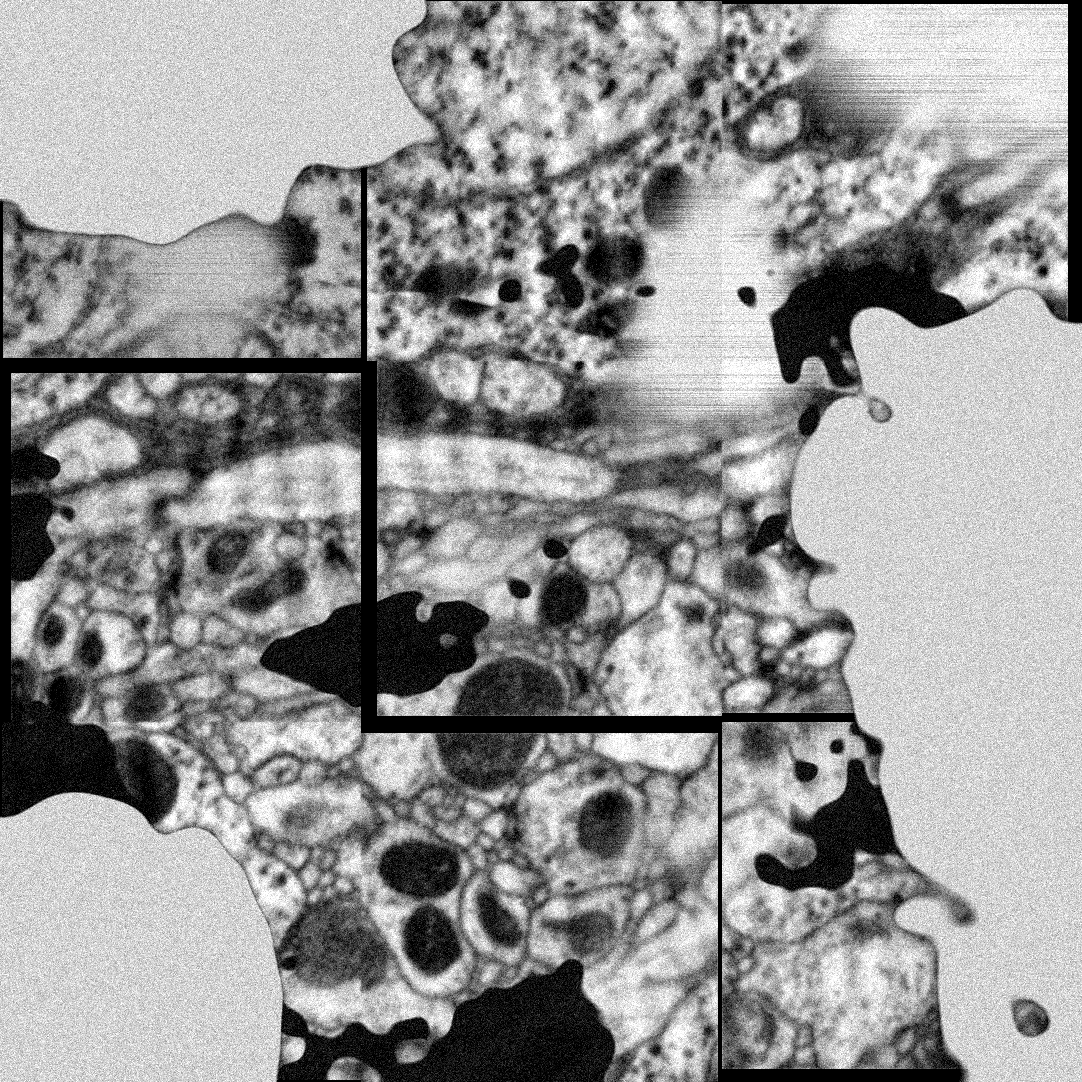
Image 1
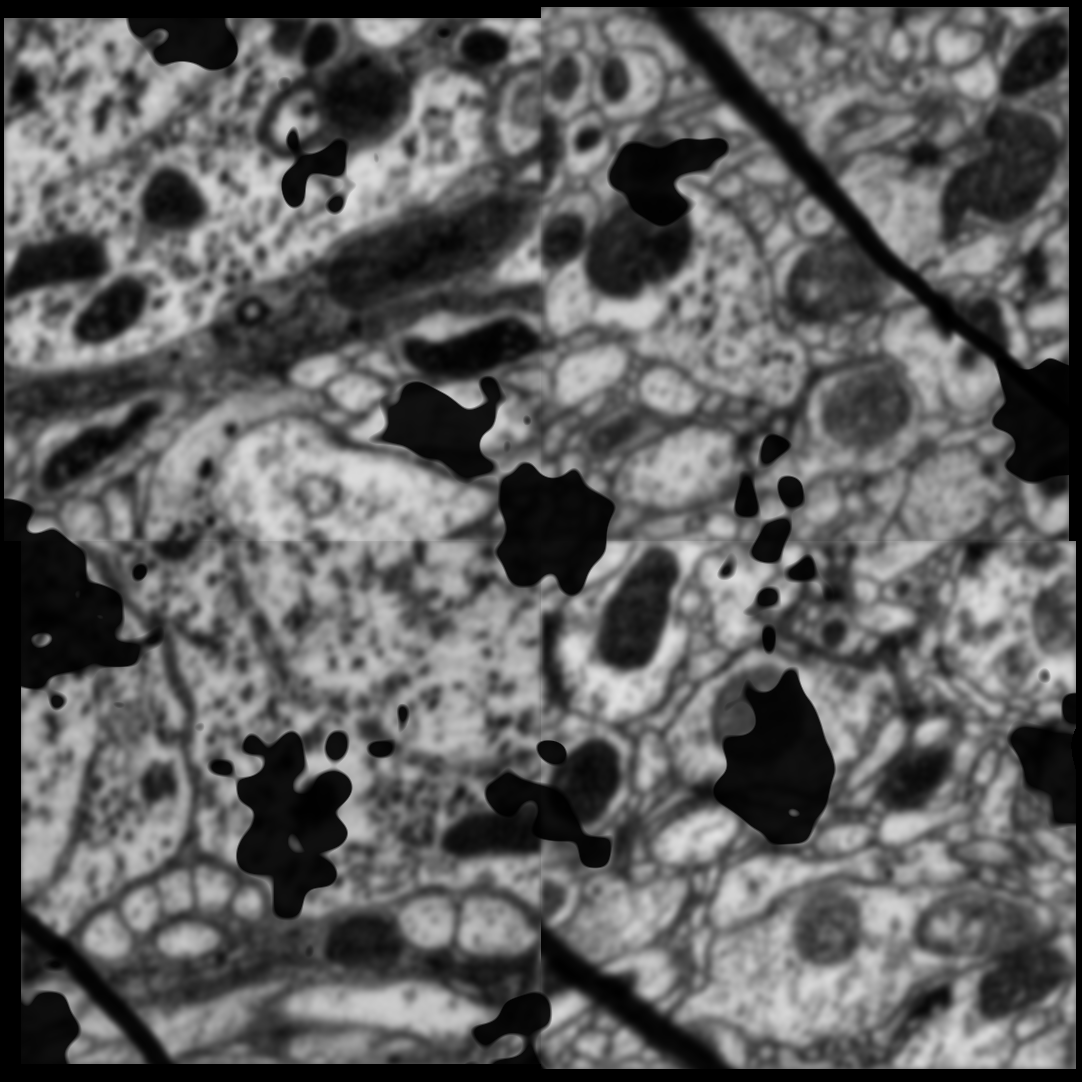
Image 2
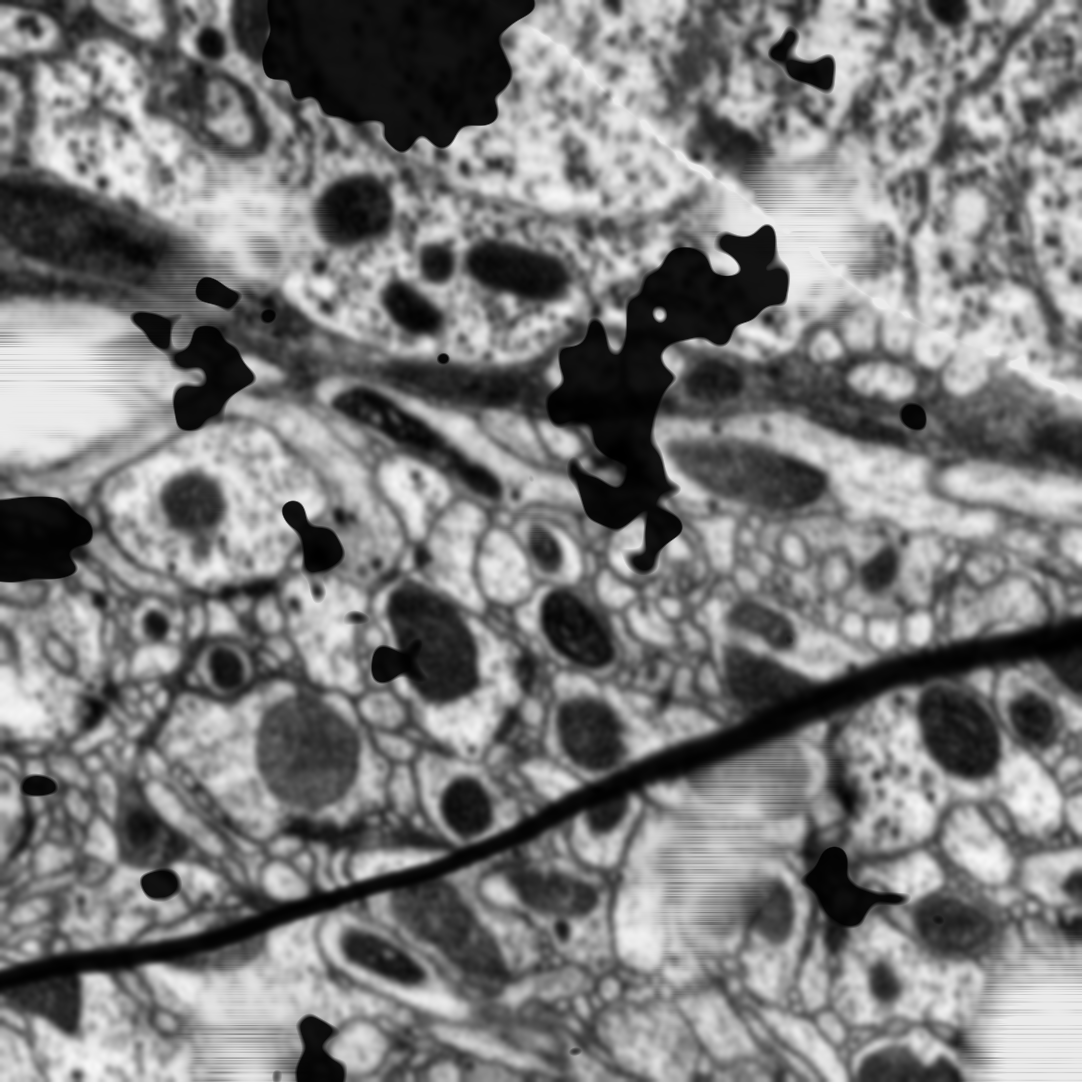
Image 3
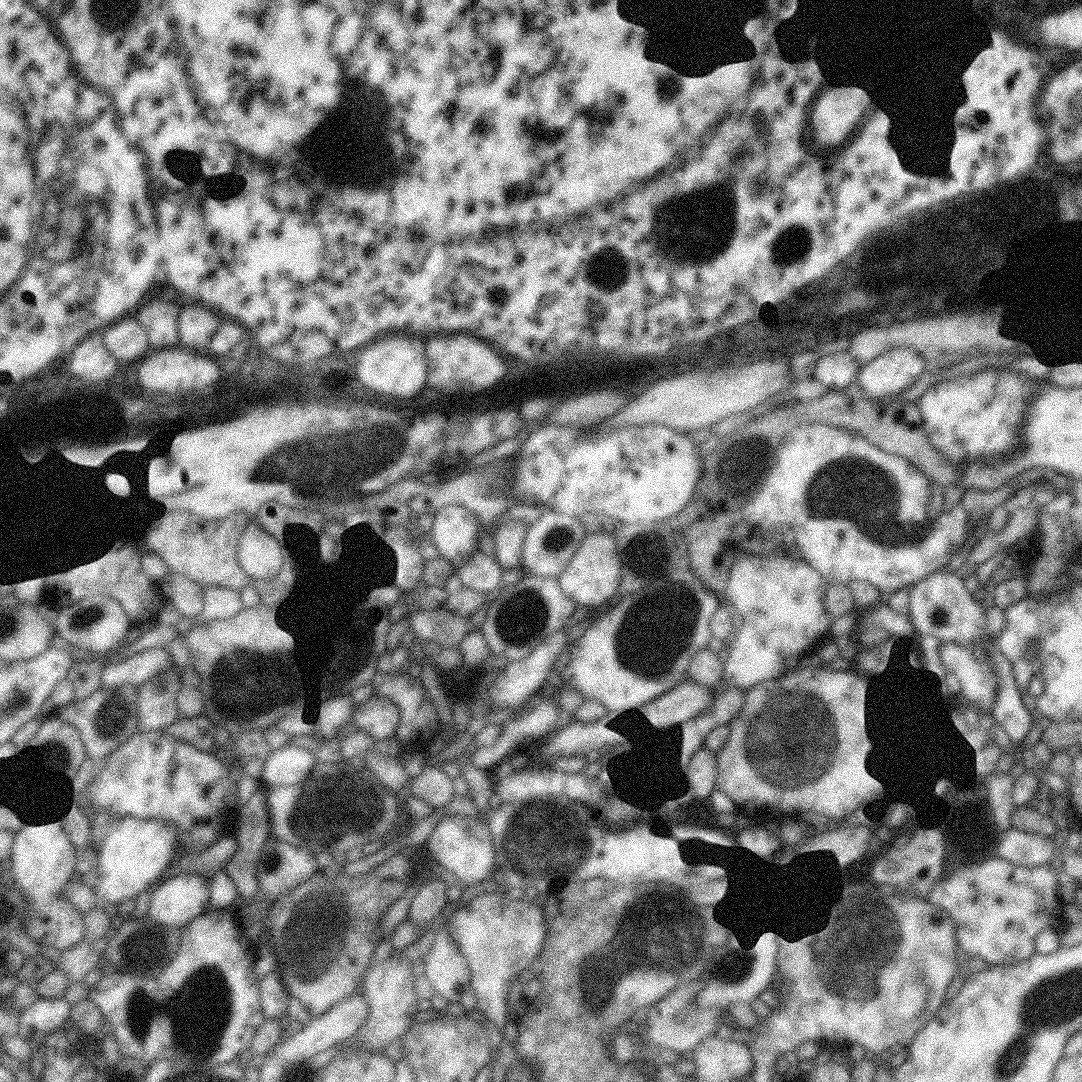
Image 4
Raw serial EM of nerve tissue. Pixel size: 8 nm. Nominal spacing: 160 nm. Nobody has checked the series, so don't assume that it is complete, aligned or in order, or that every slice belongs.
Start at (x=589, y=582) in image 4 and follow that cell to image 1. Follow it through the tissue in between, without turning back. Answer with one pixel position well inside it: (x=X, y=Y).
(x=599, y=555)

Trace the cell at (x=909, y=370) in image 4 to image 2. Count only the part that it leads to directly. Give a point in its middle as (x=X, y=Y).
(x=355, y=393)

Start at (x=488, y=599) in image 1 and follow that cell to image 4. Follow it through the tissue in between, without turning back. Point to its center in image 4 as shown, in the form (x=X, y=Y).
(x=481, y=573)

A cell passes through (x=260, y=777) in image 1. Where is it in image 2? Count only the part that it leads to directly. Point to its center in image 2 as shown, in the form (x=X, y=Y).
(x=817, y=212)

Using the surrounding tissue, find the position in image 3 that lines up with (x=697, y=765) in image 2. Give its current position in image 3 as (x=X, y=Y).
(x=365, y=801)

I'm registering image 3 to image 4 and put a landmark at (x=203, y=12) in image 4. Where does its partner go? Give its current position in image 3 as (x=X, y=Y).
(x=871, y=25)

